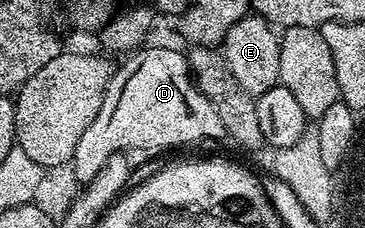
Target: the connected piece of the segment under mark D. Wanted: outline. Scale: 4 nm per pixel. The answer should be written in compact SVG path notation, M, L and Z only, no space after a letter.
M141 47L127 57L124 65L117 67L108 82L102 108L90 126L83 131L78 150L74 150L72 164L80 182L92 180L107 159L115 152L127 153L130 148L176 148L179 144L196 144L199 140L224 140L226 133L222 118L210 102L198 91L190 75L185 53L172 48Z

